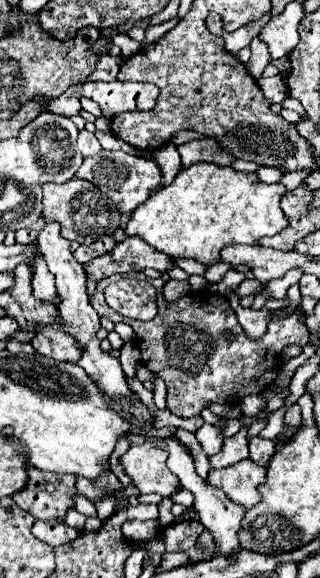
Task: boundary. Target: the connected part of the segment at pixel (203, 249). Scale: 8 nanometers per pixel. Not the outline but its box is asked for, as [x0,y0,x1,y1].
[125,162,287,266]

